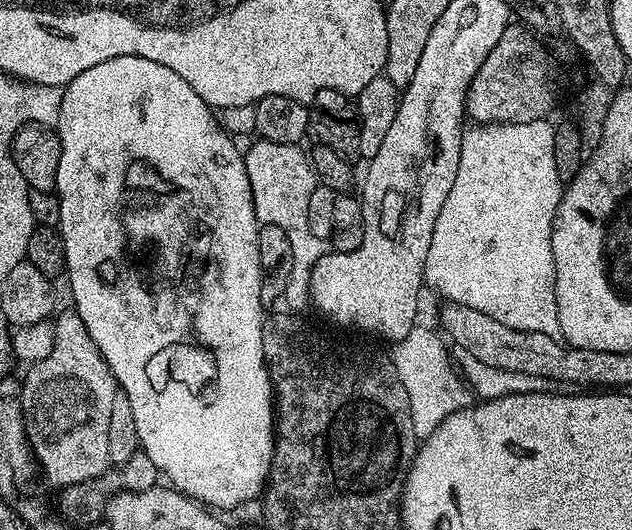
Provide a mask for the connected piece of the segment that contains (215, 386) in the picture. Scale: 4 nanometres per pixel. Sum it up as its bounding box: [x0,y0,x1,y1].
[55,56,275,510]

